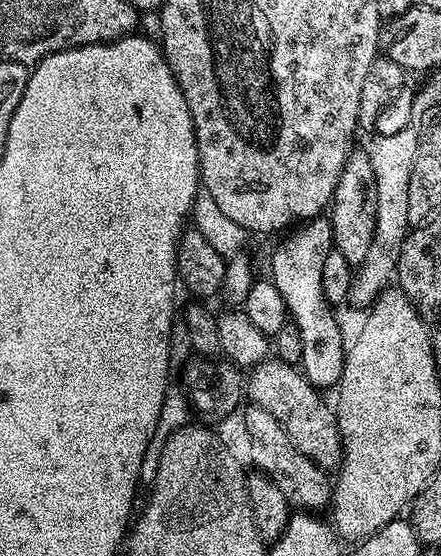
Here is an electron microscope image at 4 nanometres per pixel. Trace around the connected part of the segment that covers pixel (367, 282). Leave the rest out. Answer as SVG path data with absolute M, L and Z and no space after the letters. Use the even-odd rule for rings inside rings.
M402 128L387 136L378 136L368 144L372 174L376 174L376 212L374 241L368 249L367 257L356 268L354 281L350 287L349 303L369 306L378 295L391 287L398 271L400 246L406 241L406 233L411 231L408 222L408 182L412 178L412 162L416 162L416 150L420 139L419 129Z

